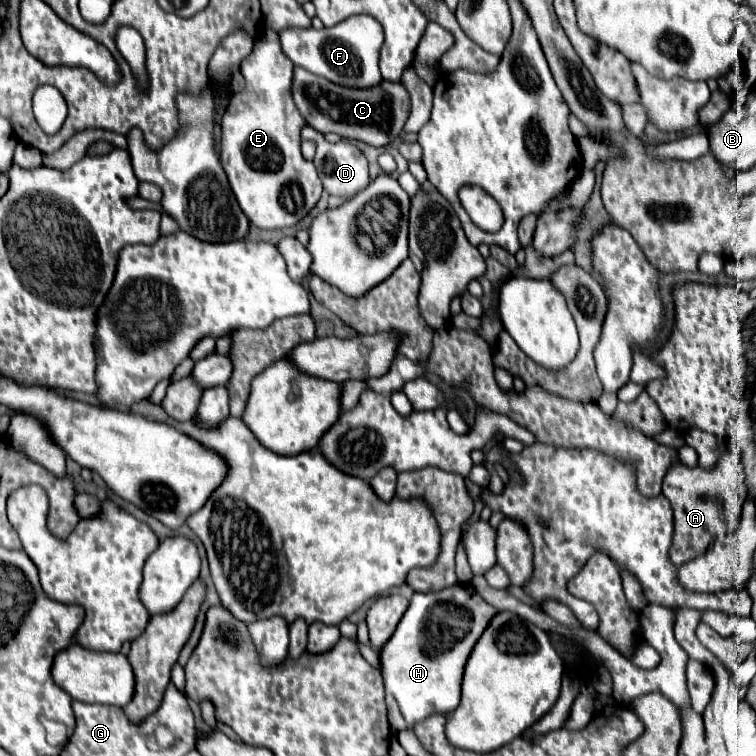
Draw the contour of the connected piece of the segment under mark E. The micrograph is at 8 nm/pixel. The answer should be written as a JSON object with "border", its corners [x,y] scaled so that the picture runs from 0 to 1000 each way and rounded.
{"border":[[[358,37],[348,42],[348,48],[337,56],[332,71],[319,82],[319,98],[324,103],[324,116],[313,122],[295,151],[295,188],[292,188],[292,214],[295,225],[303,235],[306,251],[324,280],[324,286],[332,291],[332,296],[343,302],[374,302],[388,299],[398,294],[411,275],[425,262],[425,238],[419,233],[419,225],[414,214],[403,212],[398,204],[398,169],[403,167],[401,153],[388,138],[385,130],[385,103],[388,103],[388,82],[374,71],[369,58],[369,45]]]}

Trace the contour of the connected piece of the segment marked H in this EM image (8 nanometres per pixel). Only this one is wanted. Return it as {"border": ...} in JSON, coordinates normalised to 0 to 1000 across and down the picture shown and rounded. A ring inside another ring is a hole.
{"border":[[[597,775],[581,783],[549,783],[538,810],[533,812],[525,833],[501,860],[504,892],[509,902],[515,958],[519,966],[530,967],[549,960],[554,952],[562,952],[570,944],[594,944],[607,934],[610,923],[610,897],[612,881],[623,865],[626,852],[655,815],[655,804],[644,799],[634,786],[626,786],[623,775]]]}

